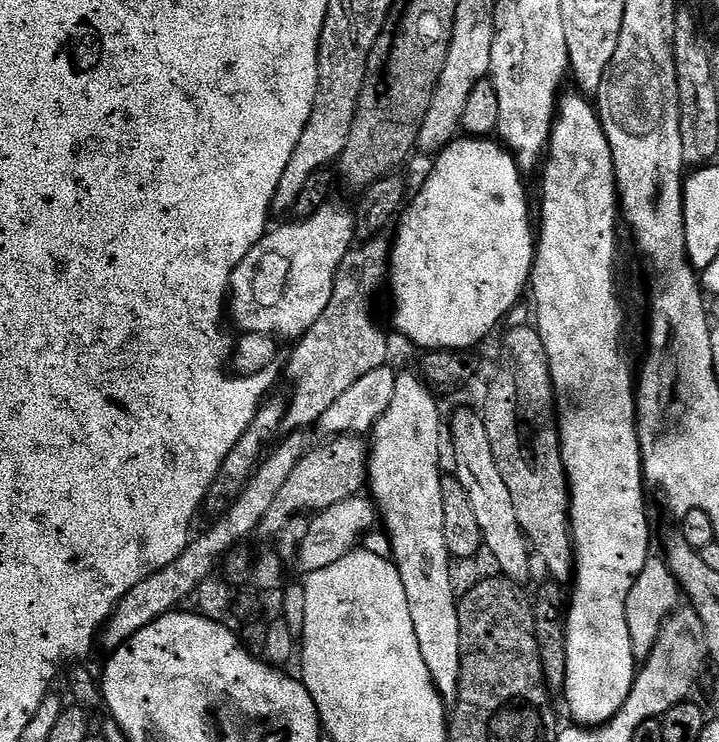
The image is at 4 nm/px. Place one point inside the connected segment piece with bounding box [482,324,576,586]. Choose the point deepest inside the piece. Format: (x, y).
(520, 414)

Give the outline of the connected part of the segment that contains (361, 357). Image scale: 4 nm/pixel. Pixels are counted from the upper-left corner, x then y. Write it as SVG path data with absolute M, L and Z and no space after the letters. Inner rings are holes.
M368 238L357 243L342 258L342 266L338 266L338 274L334 278L334 290L330 298L330 306L322 310L322 318L310 326L305 336L301 336L292 357L288 360L288 372L296 379L296 389L288 400L288 412L284 416L284 428L288 430L304 430L316 426L326 410L341 398L342 394L358 382L363 375L377 370L389 363L388 336L382 325L376 321L376 299L380 291L385 291L386 281L390 276L390 244L384 238Z

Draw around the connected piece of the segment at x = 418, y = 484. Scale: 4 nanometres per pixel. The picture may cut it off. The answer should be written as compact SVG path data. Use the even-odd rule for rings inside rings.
M402 371L397 375L389 409L370 433L366 488L378 509L383 531L387 532L388 541L392 543L392 560L402 578L402 586L406 586L406 602L410 602L410 618L414 622L414 634L418 634L418 650L422 650L422 658L440 695L445 701L452 702L460 681L462 650L458 591L448 569L450 557L446 550L446 530L442 526L442 482L445 477L440 473L440 408L435 399L437 397L424 383L423 375Z

